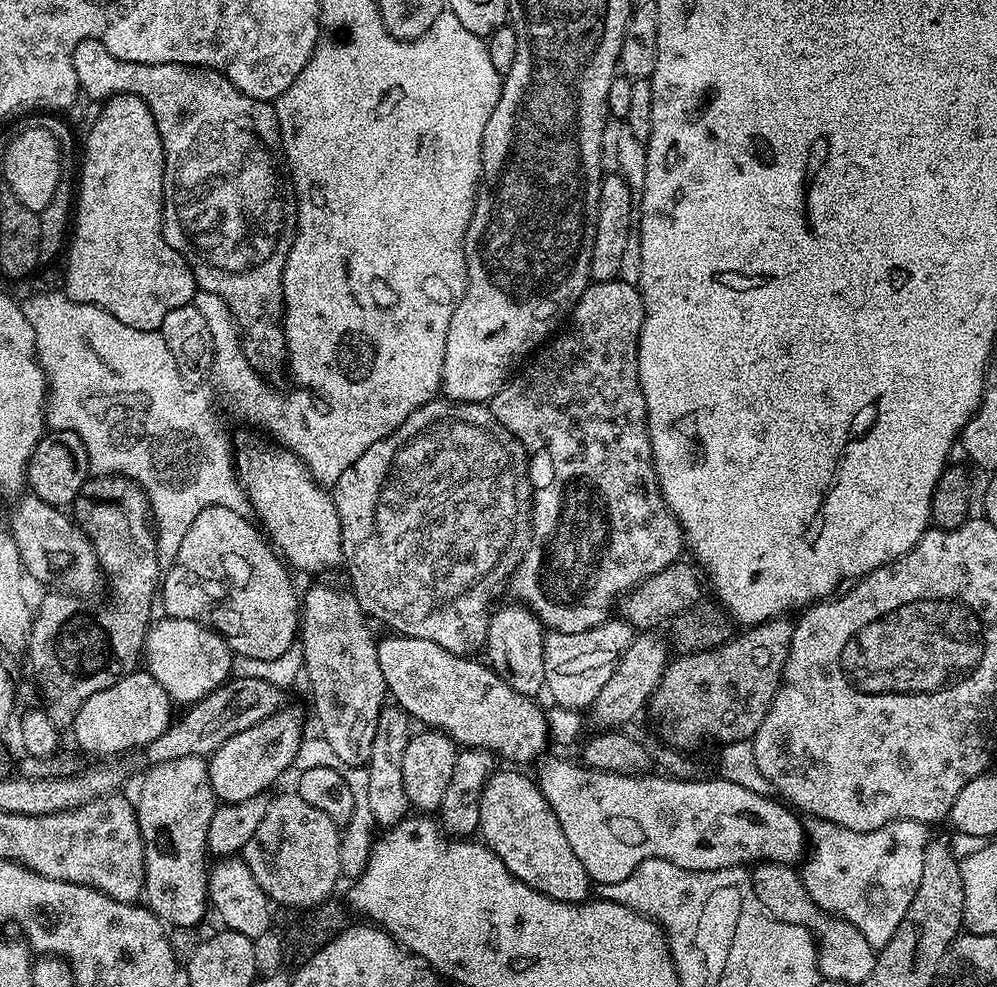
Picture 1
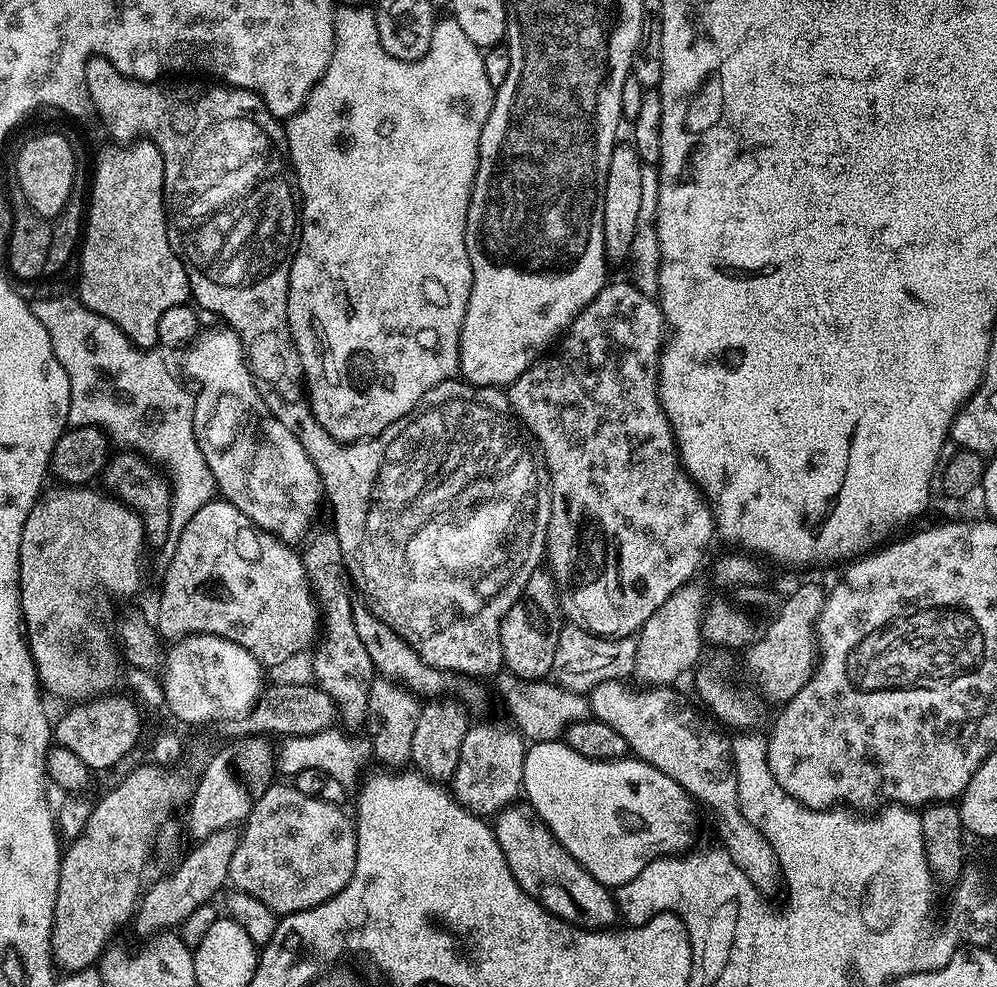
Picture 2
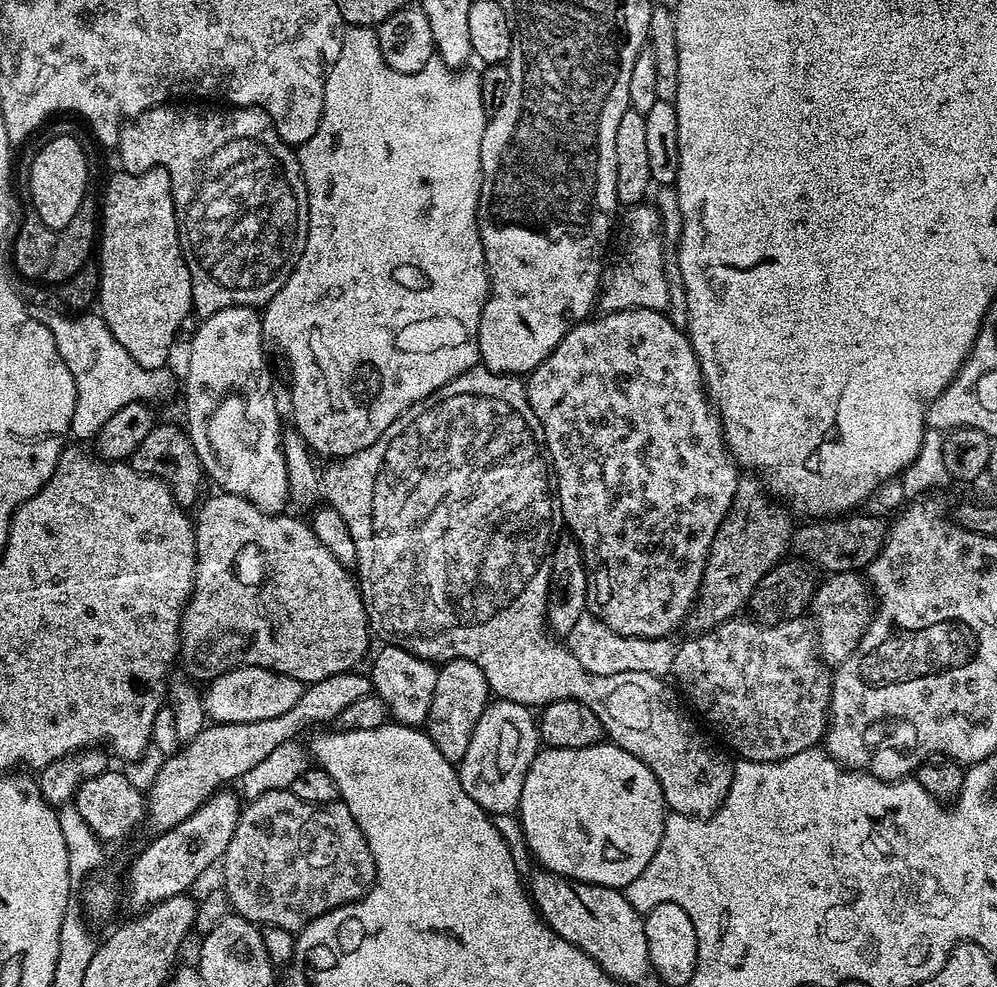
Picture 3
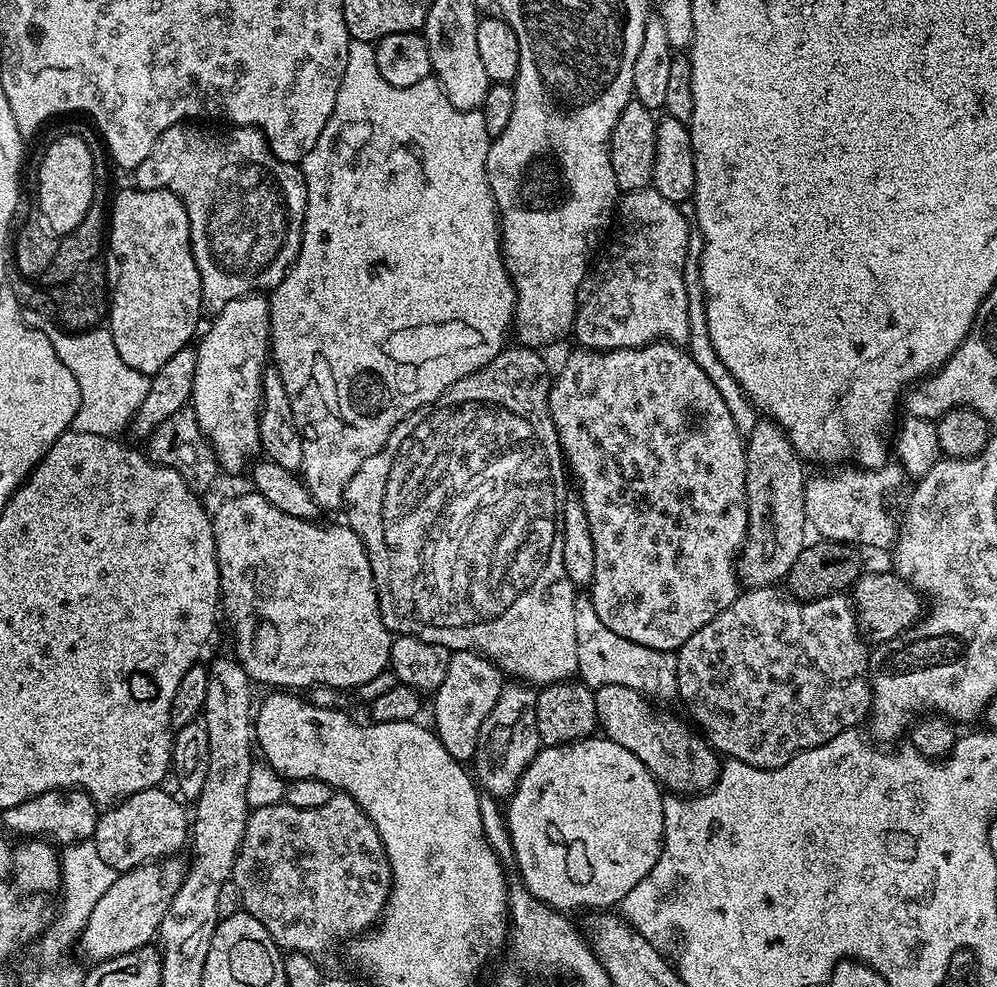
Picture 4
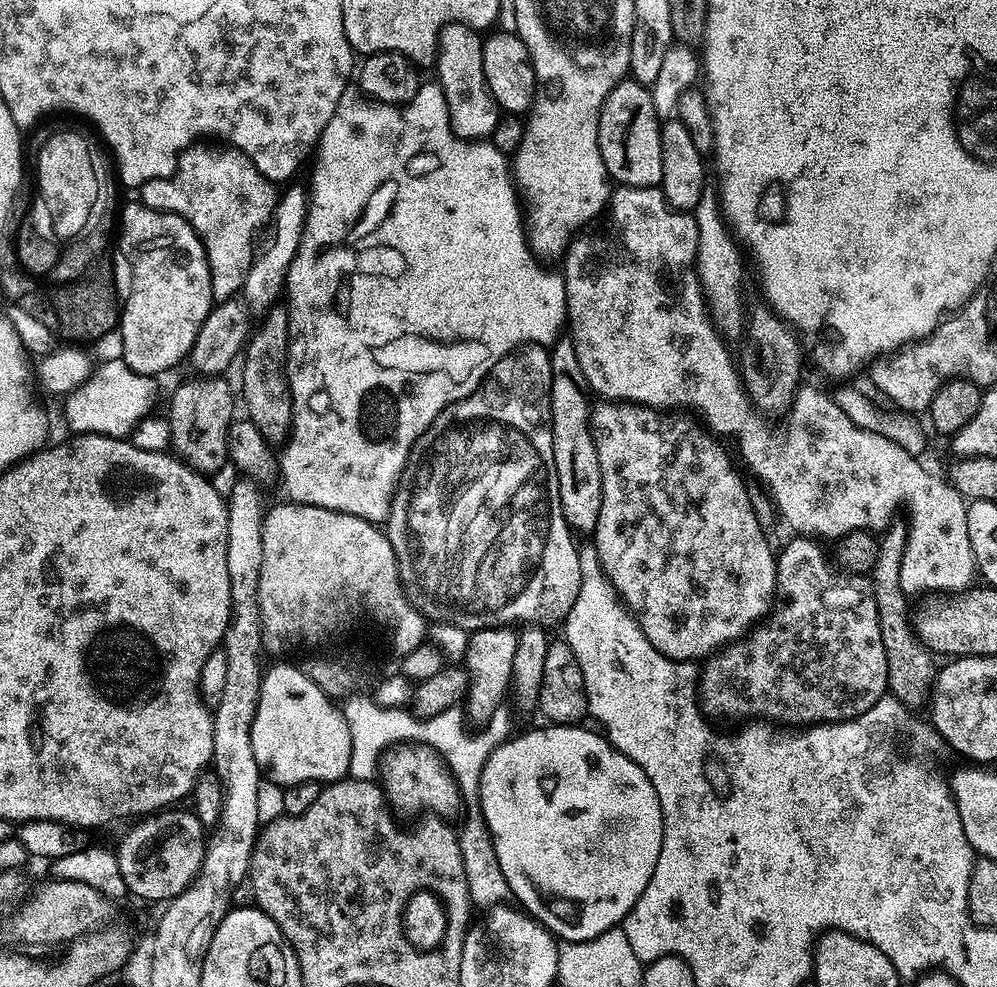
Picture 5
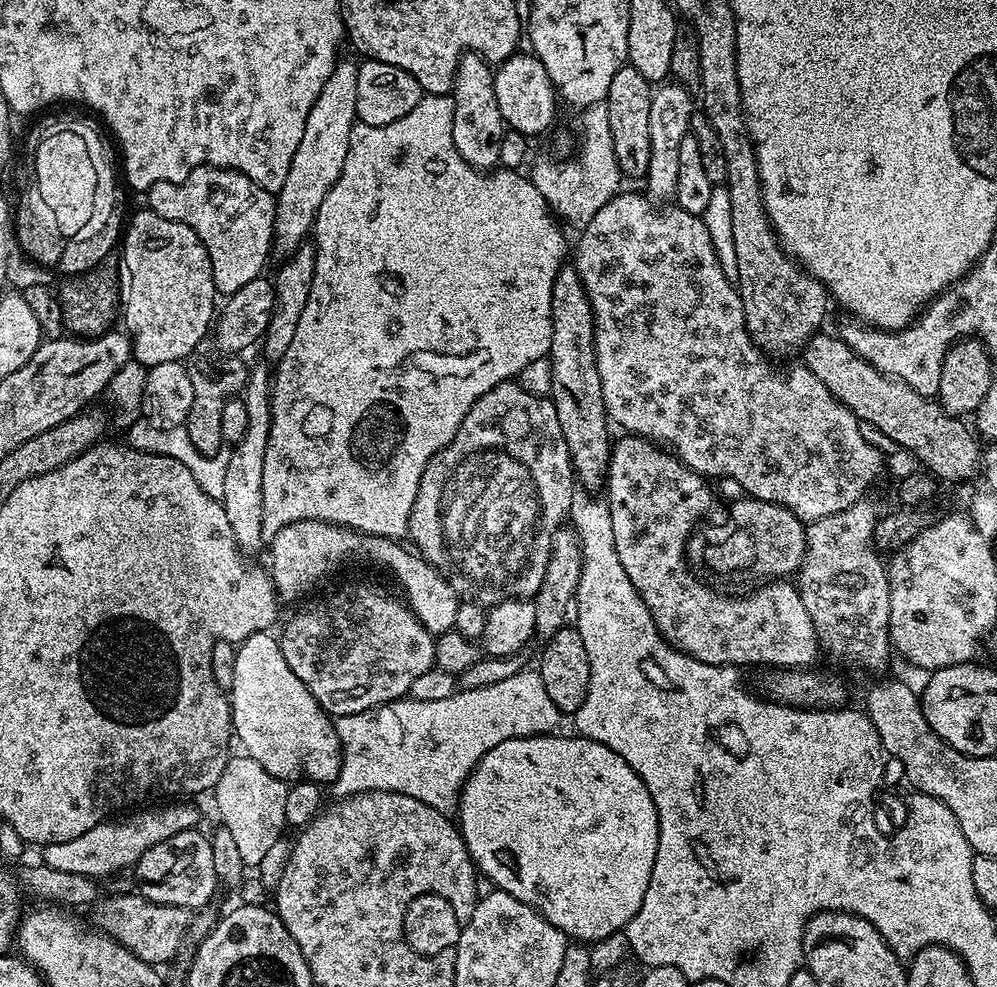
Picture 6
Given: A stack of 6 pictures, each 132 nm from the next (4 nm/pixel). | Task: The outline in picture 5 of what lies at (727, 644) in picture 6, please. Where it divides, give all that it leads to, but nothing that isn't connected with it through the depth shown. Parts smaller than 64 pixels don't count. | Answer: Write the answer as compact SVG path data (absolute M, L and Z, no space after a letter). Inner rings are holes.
M605 399L590 412L592 437L594 446L598 450L598 466L602 466L602 510L598 510L598 526L594 533L594 547L602 570L609 583L616 591L621 604L631 612L638 622L642 634L650 638L654 650L658 650L671 660L687 660L700 662L721 649L743 637L757 623L760 617L769 611L770 603L776 591L776 556L774 548L768 545L764 537L764 528L756 517L756 508L752 505L752 496L744 485L742 477L736 473L728 452L715 440L717 437L703 423L691 420L688 416L676 416L672 410L657 410L646 408L642 404L631 402L617 402Z

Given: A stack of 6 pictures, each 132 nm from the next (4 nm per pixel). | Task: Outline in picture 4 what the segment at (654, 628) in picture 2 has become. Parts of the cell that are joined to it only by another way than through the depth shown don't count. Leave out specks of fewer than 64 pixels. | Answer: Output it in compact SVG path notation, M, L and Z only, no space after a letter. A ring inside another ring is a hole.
M760 418L746 436L746 498L748 536L738 557L738 580L745 589L776 586L802 554L804 528L805 461L792 445L787 431L771 418Z

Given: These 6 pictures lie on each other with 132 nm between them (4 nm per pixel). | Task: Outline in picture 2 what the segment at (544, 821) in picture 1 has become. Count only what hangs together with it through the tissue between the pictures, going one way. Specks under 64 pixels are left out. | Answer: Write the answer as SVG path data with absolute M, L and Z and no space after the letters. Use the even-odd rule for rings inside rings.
M509 806L494 820L498 846L510 866L510 874L534 902L538 902L551 916L556 916L575 928L608 930L618 920L616 897L605 885L598 883L584 867L554 838L531 807Z

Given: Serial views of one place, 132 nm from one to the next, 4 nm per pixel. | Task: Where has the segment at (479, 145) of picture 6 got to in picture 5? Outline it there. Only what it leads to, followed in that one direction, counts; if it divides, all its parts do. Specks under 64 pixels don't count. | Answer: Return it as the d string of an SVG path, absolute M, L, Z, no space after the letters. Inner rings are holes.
M447 24L440 31L436 47L435 79L438 81L448 103L448 117L452 132L463 140L482 140L491 137L494 126L499 122L502 109L496 105L496 100L486 86L486 70L482 70L482 46L484 41L481 33L468 24Z

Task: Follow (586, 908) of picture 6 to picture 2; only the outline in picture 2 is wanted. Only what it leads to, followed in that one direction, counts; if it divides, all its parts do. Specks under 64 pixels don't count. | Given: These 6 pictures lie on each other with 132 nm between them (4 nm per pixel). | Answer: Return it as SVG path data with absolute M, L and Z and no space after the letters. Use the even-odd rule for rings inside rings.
M559 739L552 741L538 741L529 743L524 754L524 787L523 795L528 795L527 803L533 812L540 817L550 831L554 834L554 838L564 847L574 859L581 864L595 880L607 886L609 889L615 890L620 885L630 882L630 878L634 878L651 860L656 860L659 856L667 856L676 854L681 851L680 848L684 844L684 839L692 832L692 808L694 802L691 797L687 796L682 790L682 786L678 786L678 782L674 782L674 778L666 778L666 774L662 774L662 770L658 770L654 766L650 766L644 760L635 758L625 758L623 760L591 760L590 758L582 758L582 754L574 754L574 750L570 750L570 746L561 742Z

